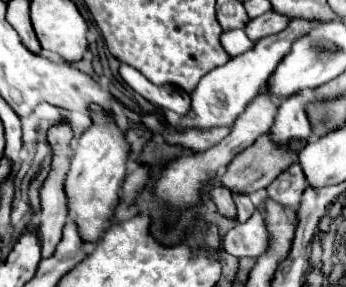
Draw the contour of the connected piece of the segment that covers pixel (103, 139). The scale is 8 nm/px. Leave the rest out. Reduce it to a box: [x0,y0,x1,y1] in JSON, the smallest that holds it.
[64,108,130,244]

